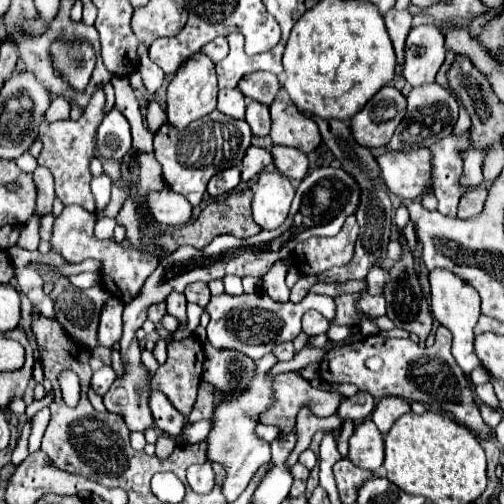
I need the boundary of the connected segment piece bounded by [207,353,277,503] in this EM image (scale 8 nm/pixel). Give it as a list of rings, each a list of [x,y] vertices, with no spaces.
[[[273,353],[255,361],[255,383],[251,383],[249,391],[235,399],[221,399],[215,407],[215,425],[207,437],[207,457],[209,461],[219,461],[227,469],[227,479],[223,483],[223,495],[229,503],[233,503],[247,487],[255,471],[271,459],[269,443],[255,437],[255,427],[259,425],[259,413],[271,405],[271,379],[267,379],[267,371],[277,363]]]

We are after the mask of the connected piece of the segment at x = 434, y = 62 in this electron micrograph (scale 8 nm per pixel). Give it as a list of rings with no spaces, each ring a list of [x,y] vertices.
[[[435,25],[413,27],[405,41],[403,77],[411,87],[433,83],[445,59],[445,37]]]

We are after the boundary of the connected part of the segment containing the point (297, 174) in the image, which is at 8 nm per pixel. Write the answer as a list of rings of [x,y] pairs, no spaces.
[[[273,147],[273,159],[277,169],[291,181],[301,181],[309,171],[309,159],[299,149]]]

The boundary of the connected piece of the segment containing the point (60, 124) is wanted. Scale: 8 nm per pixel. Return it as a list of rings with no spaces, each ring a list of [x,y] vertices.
[[[97,89],[91,105],[87,107],[87,111],[83,113],[83,117],[78,120],[60,120],[48,125],[41,136],[43,143],[43,151],[39,155],[39,165],[45,165],[53,177],[55,177],[55,191],[59,195],[59,199],[65,205],[81,205],[87,207],[89,211],[95,211],[95,201],[91,195],[91,169],[89,163],[94,157],[95,151],[95,135],[99,123],[105,117],[105,93],[103,89]]]

